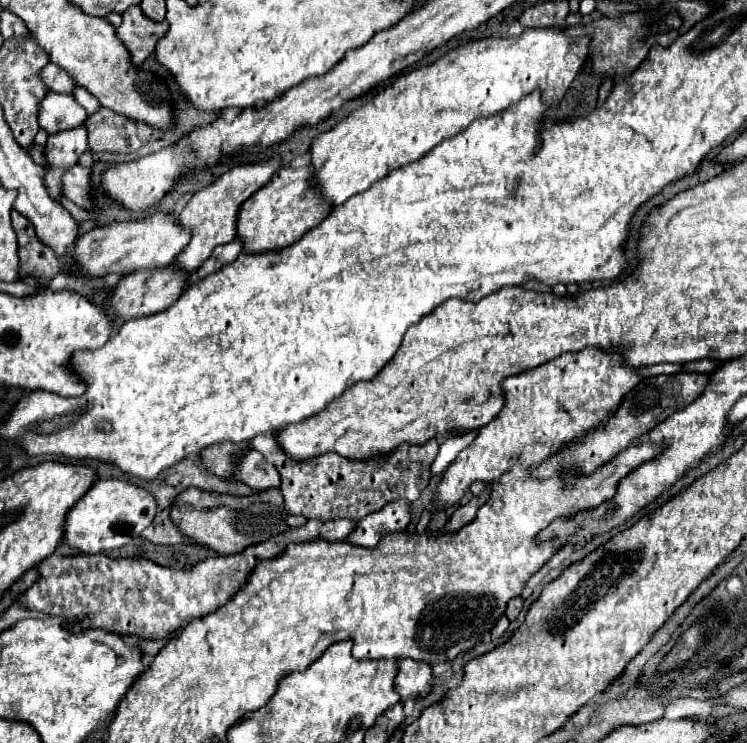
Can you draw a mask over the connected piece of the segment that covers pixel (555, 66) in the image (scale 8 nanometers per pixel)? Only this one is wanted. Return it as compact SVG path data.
M527 28L515 38L483 38L467 42L429 66L409 70L401 74L393 84L383 88L375 98L365 102L359 110L351 112L335 128L319 134L311 146L311 164L315 168L315 178L321 182L321 196L333 202L333 206L343 204L349 196L365 192L375 180L381 180L391 170L419 160L431 148L441 144L445 138L459 134L475 118L493 116L509 106L517 104L523 96L541 88L547 102L557 106L565 96L569 84L579 74L583 62L587 60L587 50L591 36L571 38L565 28Z

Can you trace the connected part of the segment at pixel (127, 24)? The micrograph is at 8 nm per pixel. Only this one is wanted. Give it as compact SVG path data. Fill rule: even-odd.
M131 6L123 14L123 24L117 28L117 34L127 44L133 62L143 64L155 52L155 44L163 38L167 30L169 24L157 24L143 16L139 6Z

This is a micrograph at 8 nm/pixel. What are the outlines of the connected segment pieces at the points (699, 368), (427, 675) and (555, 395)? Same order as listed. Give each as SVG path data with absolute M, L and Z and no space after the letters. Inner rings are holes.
M697 360L691 364L685 364L685 370L695 370L701 374L707 374L707 372L711 372L711 368L719 368L719 364L725 364L725 362L723 360Z
M405 658L399 662L399 672L395 678L395 690L401 696L401 700L415 700L423 698L431 692L433 684L433 670L427 662L417 662L411 658Z
M583 348L579 352L567 352L551 362L541 364L539 368L531 368L527 372L521 372L519 376L509 376L507 380L503 380L503 394L505 394L503 410L499 412L499 416L491 420L491 424L479 430L479 436L473 440L473 444L461 450L459 456L443 472L443 480L433 496L435 500L433 512L457 504L463 496L463 490L469 488L475 480L481 482L497 480L503 472L509 470L513 458L521 458L525 466L539 466L543 460L553 456L565 442L567 444L579 442L587 432L603 428L605 422L619 408L623 396L627 396L627 392L631 392L631 388L635 388L635 384L639 384L641 380L643 380L641 372L637 368L627 368L623 360L619 360L619 352L615 352L615 348L607 352L599 352L599 348Z

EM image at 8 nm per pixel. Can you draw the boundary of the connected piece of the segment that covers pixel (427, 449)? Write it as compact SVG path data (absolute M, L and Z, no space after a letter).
M267 432L267 436L255 436L251 444L279 470L281 492L289 514L303 514L307 520L315 518L321 522L335 518L361 520L399 498L415 502L431 482L431 464L439 452L437 440L431 440L431 444L417 446L402 444L389 456L367 460L350 460L333 452L319 456L319 460L287 460L287 456L279 452L279 444L275 444L277 434L279 432Z

